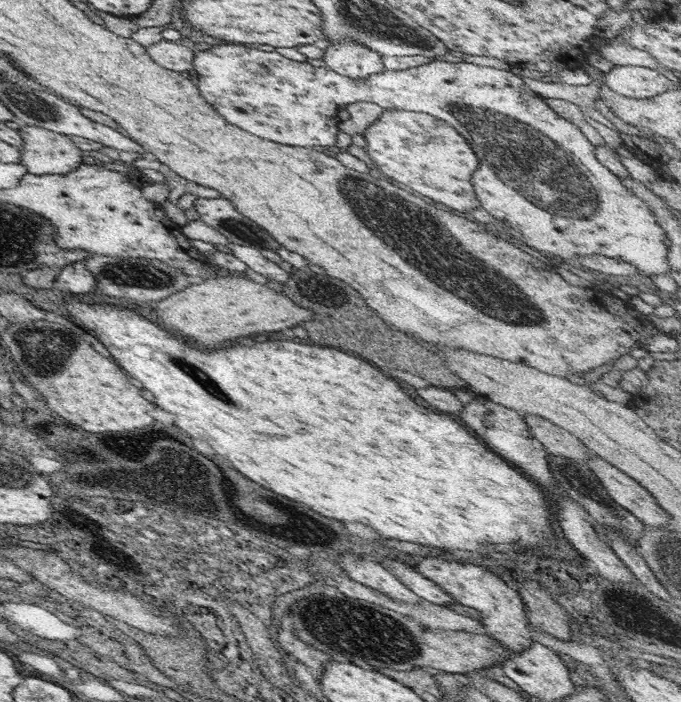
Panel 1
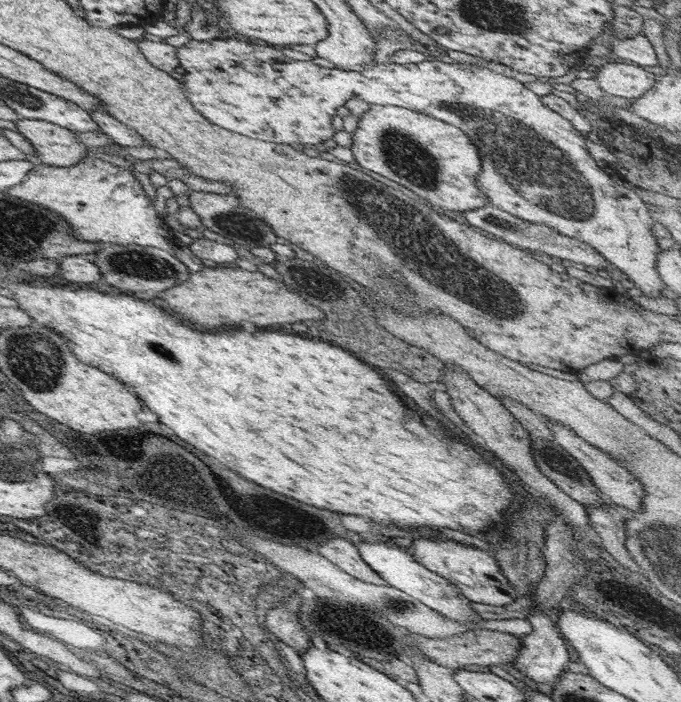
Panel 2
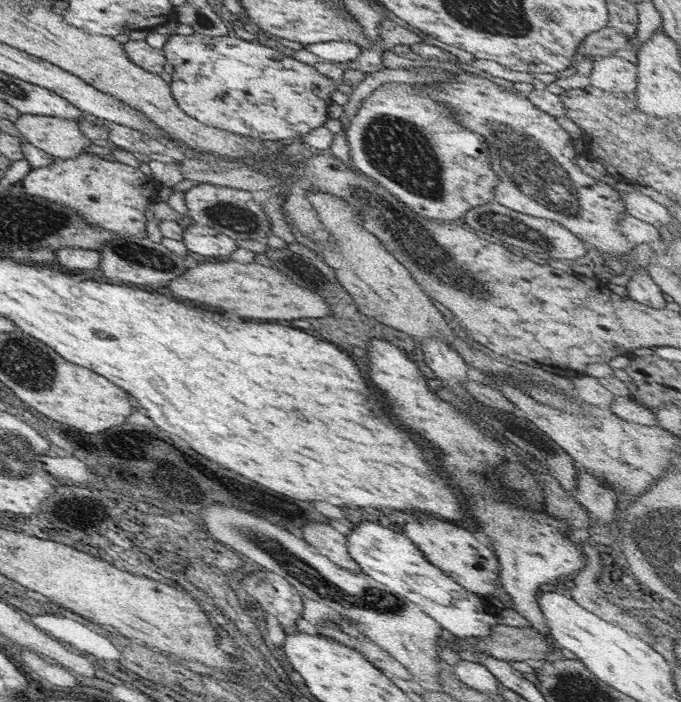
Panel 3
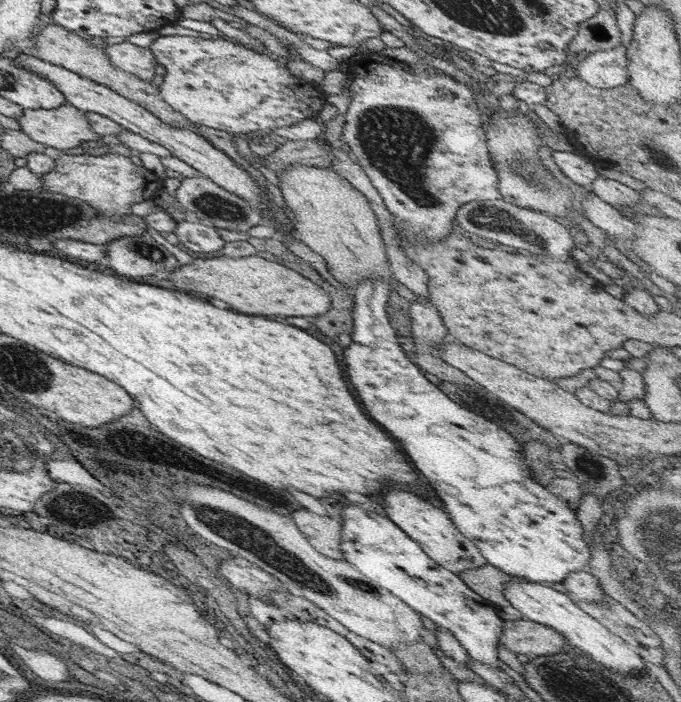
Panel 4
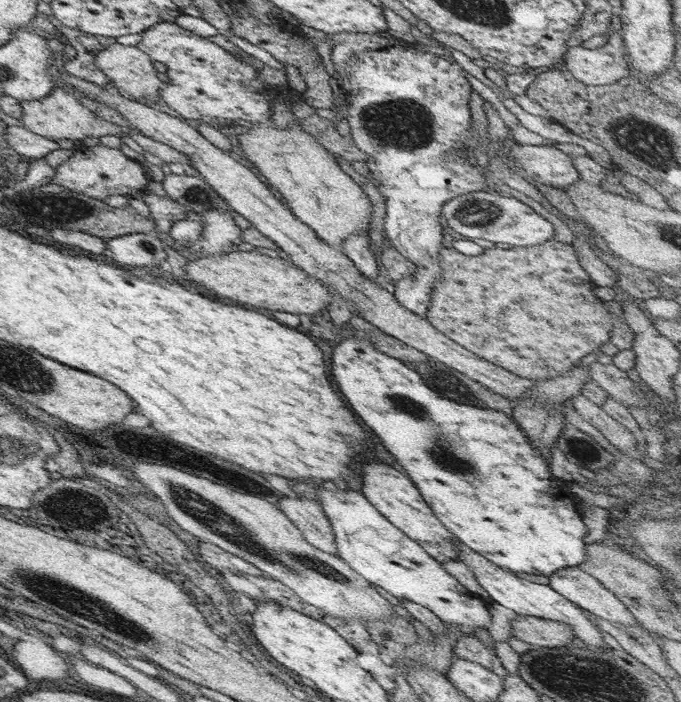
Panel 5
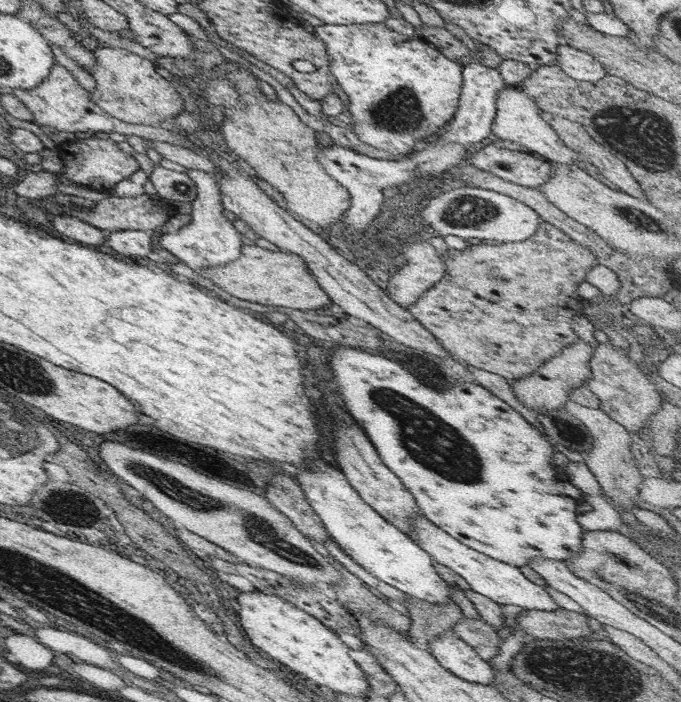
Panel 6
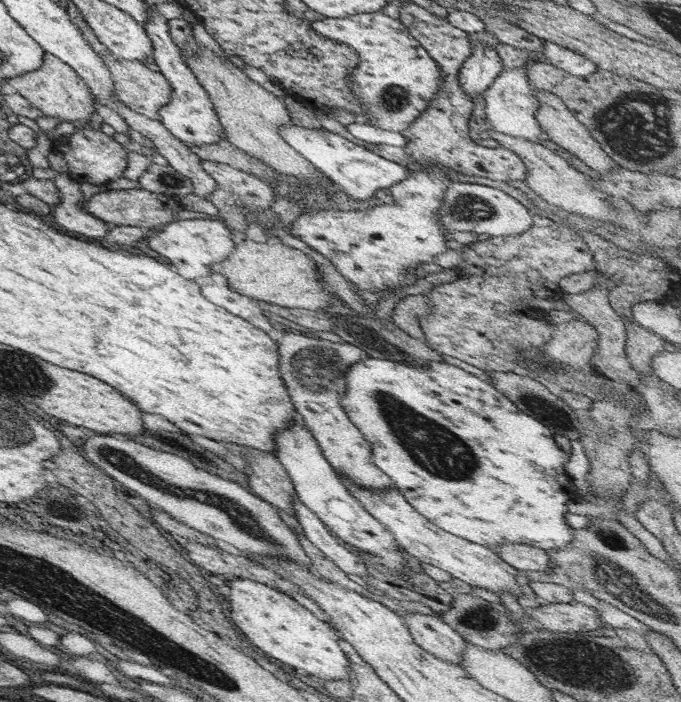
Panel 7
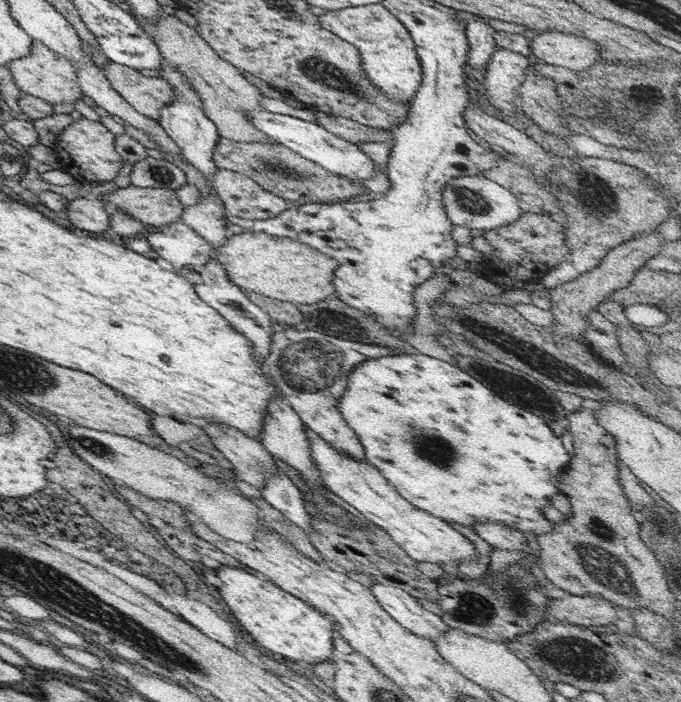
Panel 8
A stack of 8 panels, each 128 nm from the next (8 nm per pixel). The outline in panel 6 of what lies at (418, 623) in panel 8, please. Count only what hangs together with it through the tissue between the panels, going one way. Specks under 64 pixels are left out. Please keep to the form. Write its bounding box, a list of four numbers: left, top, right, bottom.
[429,633,493,685]

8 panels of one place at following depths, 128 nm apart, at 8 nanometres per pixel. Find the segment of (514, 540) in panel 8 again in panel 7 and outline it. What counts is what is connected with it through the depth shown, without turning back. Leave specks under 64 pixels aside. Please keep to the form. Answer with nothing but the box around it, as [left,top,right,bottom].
[492,544,552,572]

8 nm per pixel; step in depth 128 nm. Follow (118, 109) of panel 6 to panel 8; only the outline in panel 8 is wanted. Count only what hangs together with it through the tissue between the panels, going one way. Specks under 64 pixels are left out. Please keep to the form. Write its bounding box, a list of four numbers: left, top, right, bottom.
[104,61,176,120]

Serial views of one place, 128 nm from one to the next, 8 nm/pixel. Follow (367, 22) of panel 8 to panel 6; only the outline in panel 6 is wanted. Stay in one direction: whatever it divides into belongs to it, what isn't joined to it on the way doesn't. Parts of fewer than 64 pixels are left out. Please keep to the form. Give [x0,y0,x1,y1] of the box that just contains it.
[314,22,463,162]

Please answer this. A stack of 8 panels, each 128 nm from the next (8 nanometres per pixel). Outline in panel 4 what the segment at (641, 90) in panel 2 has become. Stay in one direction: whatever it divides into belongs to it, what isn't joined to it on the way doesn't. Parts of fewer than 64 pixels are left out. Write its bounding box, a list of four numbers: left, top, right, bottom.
[576,46,629,89]

